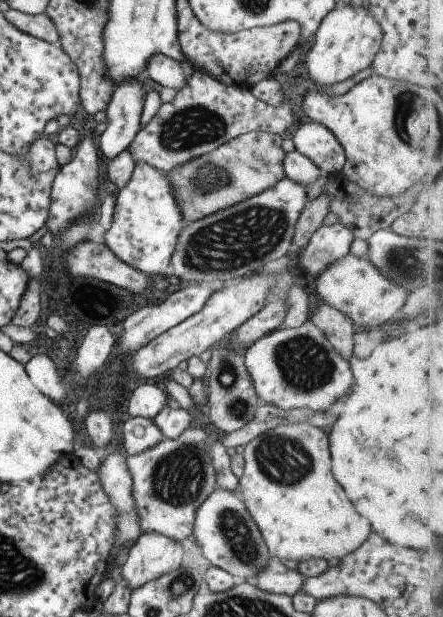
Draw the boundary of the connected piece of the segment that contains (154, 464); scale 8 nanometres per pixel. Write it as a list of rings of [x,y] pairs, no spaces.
[[[205,421],[186,427],[183,435],[170,440],[163,437],[162,443],[152,450],[125,460],[133,481],[131,497],[139,520],[141,535],[155,532],[171,541],[184,543],[193,533],[197,508],[217,487],[215,472],[209,457],[209,445],[214,440],[206,432]]]

